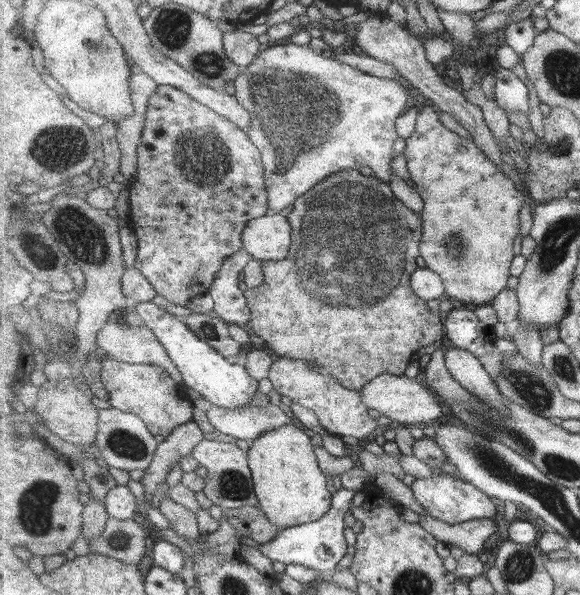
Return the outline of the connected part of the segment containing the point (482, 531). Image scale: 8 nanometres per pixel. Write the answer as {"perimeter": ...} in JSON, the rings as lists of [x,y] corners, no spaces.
{"perimeter":[[[423,514],[419,515],[417,524],[434,534],[445,545],[454,545],[467,554],[475,555],[483,549],[483,542],[497,533],[497,525],[493,520],[494,518],[485,518],[451,525],[429,514]]]}

